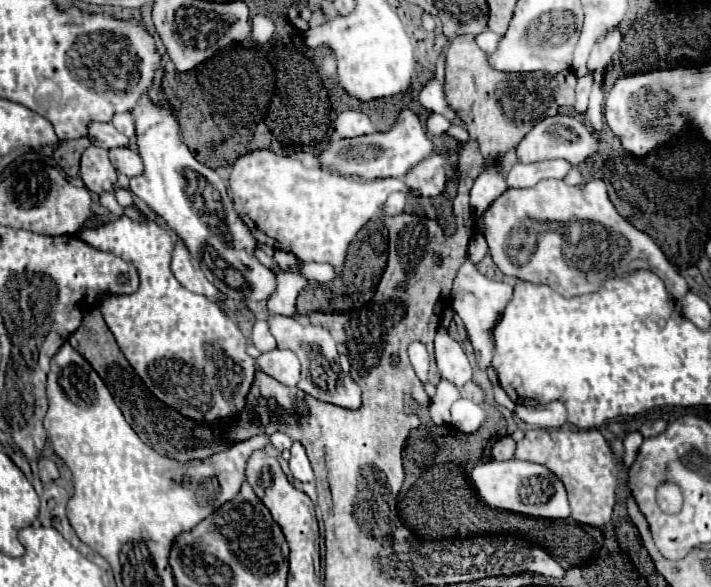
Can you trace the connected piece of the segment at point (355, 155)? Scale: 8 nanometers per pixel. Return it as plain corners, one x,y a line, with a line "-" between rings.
401,109
397,115
393,127
383,133
371,133
363,137
353,137
353,139
341,139
341,141
331,141
329,149
319,157
321,163
327,167
335,167
339,175
345,177
361,177
365,181
371,179
383,179
383,177
405,177
417,163
433,155
435,145
421,125
421,119
415,111
411,109

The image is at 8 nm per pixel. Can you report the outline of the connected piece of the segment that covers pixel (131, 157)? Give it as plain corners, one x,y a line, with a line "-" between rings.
111,149
109,159
113,161
113,167
127,177
137,177
143,173
143,161
133,149

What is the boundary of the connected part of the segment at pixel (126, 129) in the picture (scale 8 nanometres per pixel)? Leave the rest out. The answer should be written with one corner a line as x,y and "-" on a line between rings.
117,113
117,115
113,117
113,121
111,121
111,123
115,125
115,129
117,129
117,131
125,133
131,141
135,139
135,119
133,119
133,115
131,115
131,113

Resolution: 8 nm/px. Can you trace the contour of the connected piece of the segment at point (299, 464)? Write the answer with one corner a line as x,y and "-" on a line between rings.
293,443
291,447
291,459
289,459
289,469
295,481
299,483
313,483
313,469
309,465
309,459
305,455
305,449
301,443

